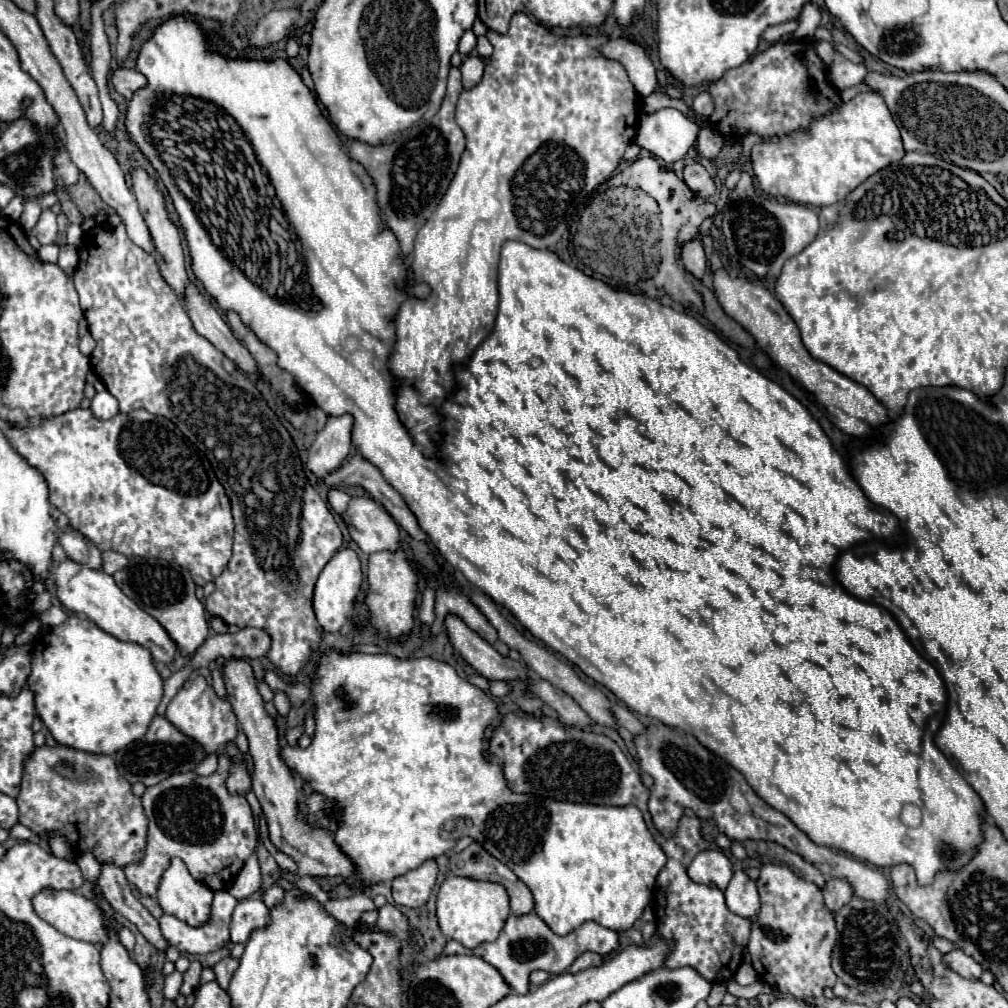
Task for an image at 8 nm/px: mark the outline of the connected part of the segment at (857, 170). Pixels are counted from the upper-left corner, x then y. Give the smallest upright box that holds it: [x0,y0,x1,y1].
[752,93,904,207]

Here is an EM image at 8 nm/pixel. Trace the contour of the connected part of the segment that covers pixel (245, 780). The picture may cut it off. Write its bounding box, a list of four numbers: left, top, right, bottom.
[226,763,252,793]

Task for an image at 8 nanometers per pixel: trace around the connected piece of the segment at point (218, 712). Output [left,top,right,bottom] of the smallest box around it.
[166,677,236,753]

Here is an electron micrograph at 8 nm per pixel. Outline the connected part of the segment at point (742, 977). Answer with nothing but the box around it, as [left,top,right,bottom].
[734,963,758,985]

